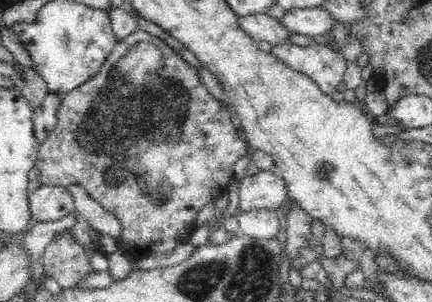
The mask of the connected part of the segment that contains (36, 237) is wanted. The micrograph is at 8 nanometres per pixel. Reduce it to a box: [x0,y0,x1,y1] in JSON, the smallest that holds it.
[17,211,79,280]

